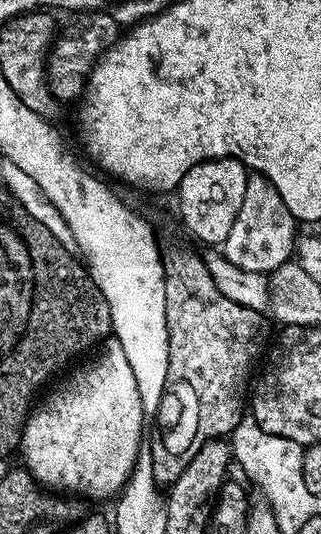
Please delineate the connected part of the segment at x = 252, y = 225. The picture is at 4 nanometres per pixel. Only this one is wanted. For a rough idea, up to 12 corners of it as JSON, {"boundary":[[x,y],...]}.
{"boundary":[[250,174],[221,244],[241,270],[268,274],[296,250],[296,218]]}

